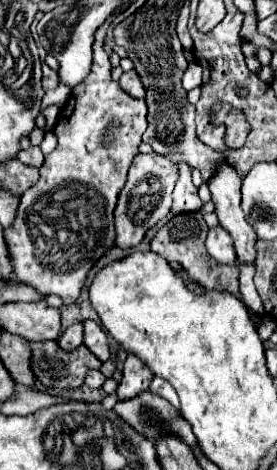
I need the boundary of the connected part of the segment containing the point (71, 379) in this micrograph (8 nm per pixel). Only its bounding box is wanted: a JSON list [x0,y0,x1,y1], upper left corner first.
[31,341,101,389]

